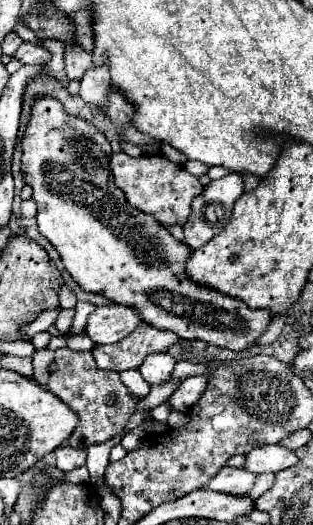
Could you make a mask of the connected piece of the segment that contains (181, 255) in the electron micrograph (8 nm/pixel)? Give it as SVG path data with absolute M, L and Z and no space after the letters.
M38 97L32 105L32 115L22 137L22 177L26 185L34 189L32 199L38 205L38 231L56 247L62 257L66 271L74 281L90 293L102 293L114 303L132 307L138 311L144 323L156 329L172 331L180 339L206 341L216 347L226 347L230 351L244 351L254 345L254 341L270 325L270 311L250 309L240 299L226 297L214 289L196 285L184 275L184 265L190 259L190 247L176 241L170 231L158 227L154 217L142 215L136 207L126 203L126 197L112 181L104 187L104 165L110 165L110 143L102 131L92 123L68 115L62 103L54 97Z

